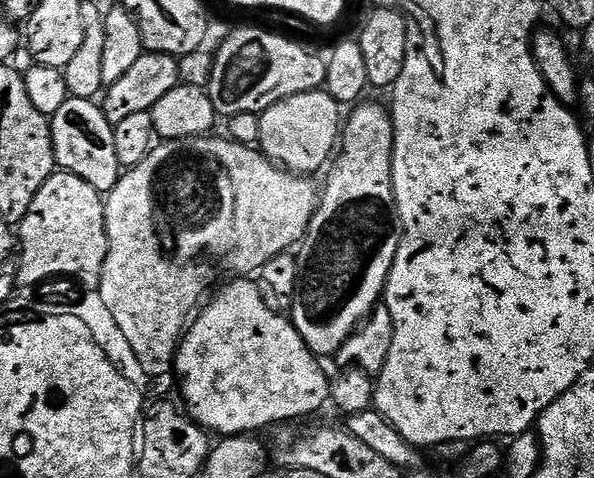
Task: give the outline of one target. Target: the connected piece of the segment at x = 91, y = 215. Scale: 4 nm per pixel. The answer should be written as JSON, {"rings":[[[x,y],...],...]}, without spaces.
{"rings":[[[57,172],[38,188],[30,212],[18,224],[18,274],[21,279],[37,274],[58,278],[77,278],[84,288],[100,285],[100,273],[108,251],[105,199],[86,180],[73,174]]]}

